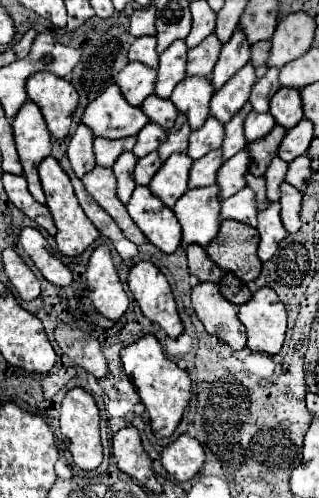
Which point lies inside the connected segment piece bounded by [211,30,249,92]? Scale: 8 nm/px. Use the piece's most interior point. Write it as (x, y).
(234, 55)

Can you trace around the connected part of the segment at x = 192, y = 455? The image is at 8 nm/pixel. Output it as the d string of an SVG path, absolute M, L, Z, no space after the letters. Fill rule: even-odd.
M181 434L175 442L165 446L165 450L161 452L163 468L179 482L193 478L201 470L203 462L205 462L205 454L201 444L187 434Z

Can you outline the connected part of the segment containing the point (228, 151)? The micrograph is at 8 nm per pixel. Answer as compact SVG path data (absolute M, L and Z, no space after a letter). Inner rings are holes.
M247 102L235 116L231 122L225 124L225 138L223 138L223 144L221 144L221 150L223 150L223 158L231 158L235 156L239 150L243 150L243 146L247 144L245 136L243 136L243 122L247 118L247 114L251 112L251 104Z

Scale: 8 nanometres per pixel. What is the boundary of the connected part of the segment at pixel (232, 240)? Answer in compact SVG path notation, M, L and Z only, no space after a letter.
M223 220L219 234L205 250L223 272L231 272L243 282L253 282L261 272L257 244L259 232L255 228L235 220Z

